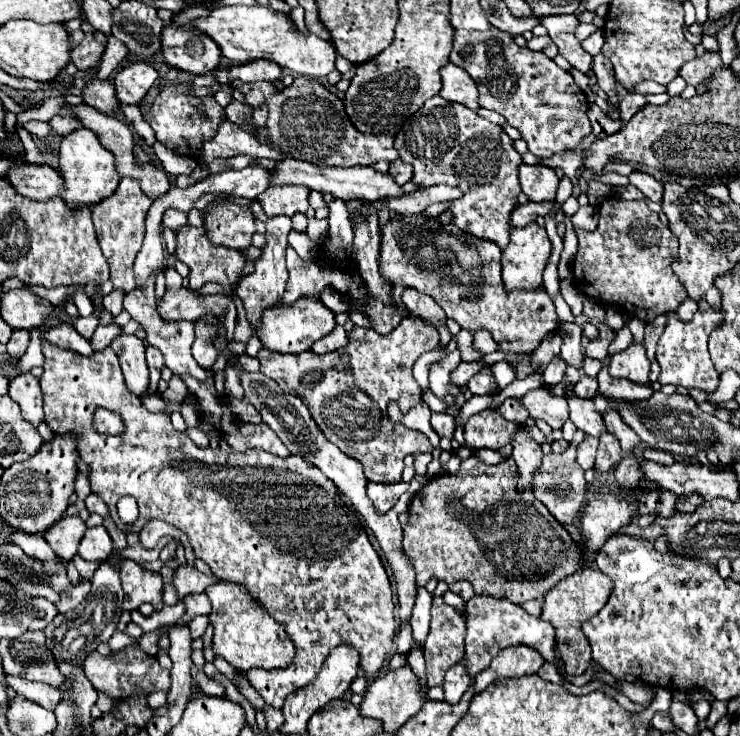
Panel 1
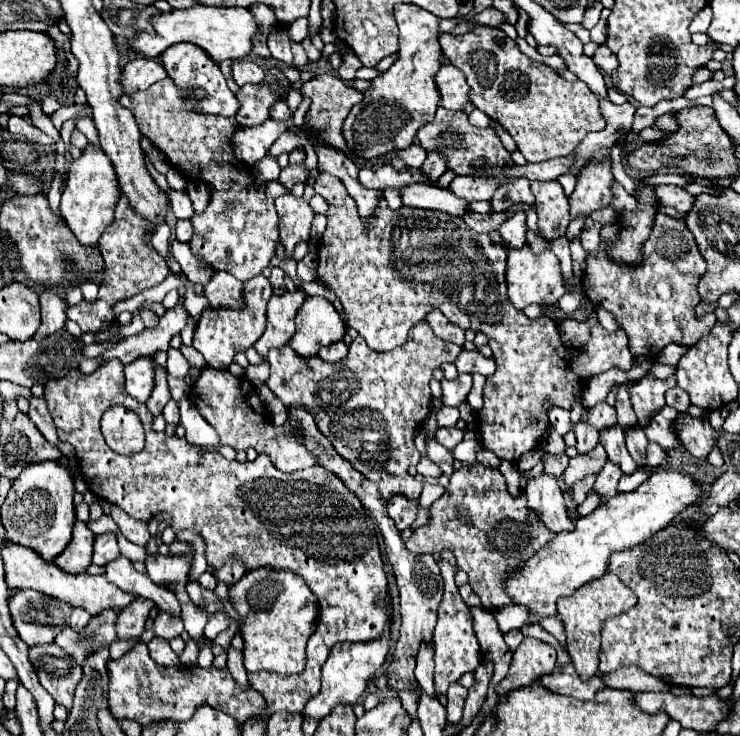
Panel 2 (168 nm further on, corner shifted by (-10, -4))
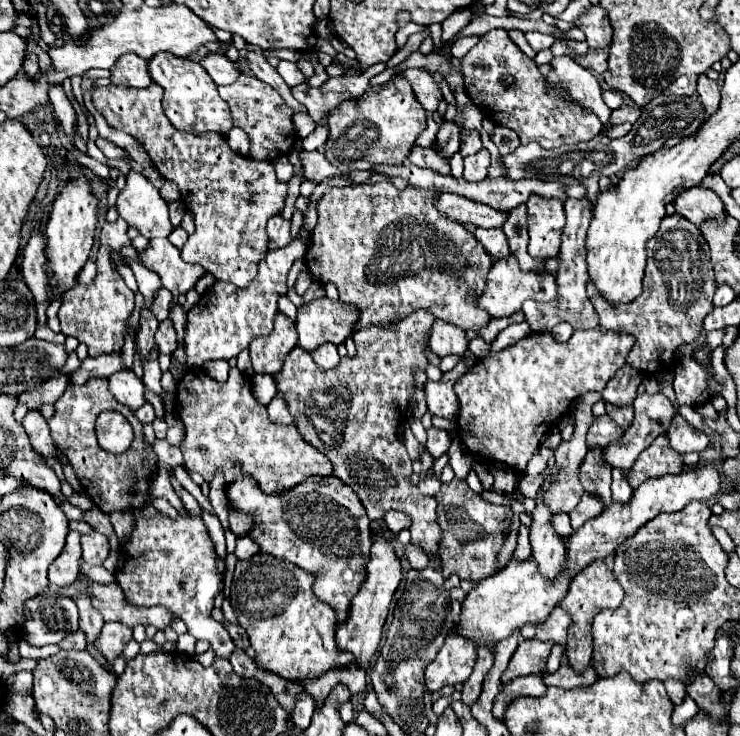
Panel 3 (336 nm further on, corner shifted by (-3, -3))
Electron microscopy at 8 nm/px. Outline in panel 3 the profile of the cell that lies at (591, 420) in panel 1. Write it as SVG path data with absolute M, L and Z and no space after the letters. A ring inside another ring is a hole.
M613 469L613 483L611 483L611 491L613 491L613 501L619 503L627 503L627 499L631 499L633 489L627 481L627 475L623 469Z

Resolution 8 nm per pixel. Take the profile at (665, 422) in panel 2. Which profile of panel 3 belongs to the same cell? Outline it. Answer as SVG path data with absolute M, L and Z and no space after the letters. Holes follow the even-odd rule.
M679 413L671 419L669 429L663 433L663 437L669 441L671 449L681 453L691 451L703 451L709 445L709 439L705 433L699 433L695 427L691 427Z

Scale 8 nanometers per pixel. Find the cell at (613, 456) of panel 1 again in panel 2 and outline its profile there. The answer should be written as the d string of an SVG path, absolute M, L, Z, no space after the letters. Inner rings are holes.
M608 460L606 466L602 468L602 472L596 476L596 482L592 486L592 492L596 492L600 496L600 504L604 504L606 500L610 500L612 496L618 494L620 476L622 476L622 472L618 470L618 466Z

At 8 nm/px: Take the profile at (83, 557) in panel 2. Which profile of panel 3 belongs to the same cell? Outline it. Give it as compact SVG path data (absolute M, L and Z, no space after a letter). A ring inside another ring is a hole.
M69 531L65 549L49 567L49 583L55 587L67 587L79 579L79 565L81 565L81 541L77 531Z

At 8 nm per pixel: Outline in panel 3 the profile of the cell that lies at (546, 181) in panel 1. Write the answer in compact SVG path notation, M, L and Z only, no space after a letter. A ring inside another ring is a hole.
M531 195L527 201L527 229L529 229L529 253L533 257L553 257L559 253L561 231L565 223L563 203L551 197Z

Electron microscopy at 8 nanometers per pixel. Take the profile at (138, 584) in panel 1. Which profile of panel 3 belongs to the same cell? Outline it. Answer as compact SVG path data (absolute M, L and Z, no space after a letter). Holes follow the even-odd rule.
M109 621L103 625L103 631L99 635L99 649L105 655L105 659L111 663L117 655L121 655L123 647L131 641L133 629L123 625L123 623L115 623Z

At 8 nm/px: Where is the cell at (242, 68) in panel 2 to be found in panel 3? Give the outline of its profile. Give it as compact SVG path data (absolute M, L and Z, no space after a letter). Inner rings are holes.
M207 55L201 65L205 67L205 71L211 75L211 79L217 85L231 85L237 81L237 77L241 75L241 71L235 67L235 63L231 59L227 59L225 55Z

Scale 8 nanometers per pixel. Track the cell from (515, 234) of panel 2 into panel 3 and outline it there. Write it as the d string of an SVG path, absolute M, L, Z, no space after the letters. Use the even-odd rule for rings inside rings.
M493 227L493 229L477 229L475 237L479 239L479 243L483 243L487 253L491 253L493 261L503 259L503 257L507 257L511 253L503 229L497 229L497 227Z

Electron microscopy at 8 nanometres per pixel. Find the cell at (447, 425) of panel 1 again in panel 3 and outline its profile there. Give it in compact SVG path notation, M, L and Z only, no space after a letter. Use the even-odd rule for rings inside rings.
M431 427L427 429L427 451L431 453L431 457L441 457L451 445L451 437L445 429L437 429L437 427Z

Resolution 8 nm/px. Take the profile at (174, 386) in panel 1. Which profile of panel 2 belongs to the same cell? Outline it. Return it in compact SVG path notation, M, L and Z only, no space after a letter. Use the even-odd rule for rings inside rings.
M170 400L170 402L166 404L162 416L164 416L166 424L178 424L178 422L180 422L180 418L178 418L178 404L176 404L174 400Z

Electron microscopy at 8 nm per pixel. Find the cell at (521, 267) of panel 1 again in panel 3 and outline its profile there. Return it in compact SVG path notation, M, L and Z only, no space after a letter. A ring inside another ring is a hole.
M509 255L507 259L499 259L493 263L489 275L487 275L487 287L479 299L479 305L491 313L491 317L509 317L515 311L521 309L525 299L533 301L553 301L557 295L557 279L553 273L537 273L537 271L521 271L515 255Z

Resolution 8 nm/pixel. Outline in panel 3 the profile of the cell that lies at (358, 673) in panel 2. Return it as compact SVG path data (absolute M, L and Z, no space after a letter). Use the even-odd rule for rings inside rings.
M381 535L375 537L373 547L371 547L371 557L367 563L367 581L363 583L363 587L359 589L359 593L355 595L353 603L351 603L351 619L347 619L347 623L343 623L343 627L337 627L335 633L335 641L337 647L341 651L349 651L355 661L351 665L367 669L371 663L371 657L375 655L379 641L381 641L381 633L383 633L383 625L389 613L389 605L393 599L393 593L397 589L401 581L401 563L393 551L393 547L389 545L389 541Z

